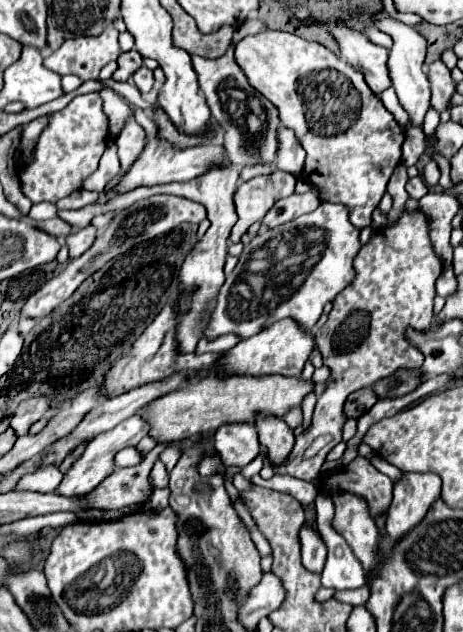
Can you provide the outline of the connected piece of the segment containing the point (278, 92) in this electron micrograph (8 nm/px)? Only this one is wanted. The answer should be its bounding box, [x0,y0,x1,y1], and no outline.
[234,31,405,229]

